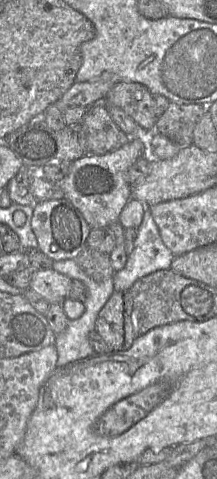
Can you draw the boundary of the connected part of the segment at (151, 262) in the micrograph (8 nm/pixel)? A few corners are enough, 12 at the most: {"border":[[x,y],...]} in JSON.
{"border":[[150,209],[133,253],[113,276],[116,292],[170,269],[176,257],[164,245]]}

